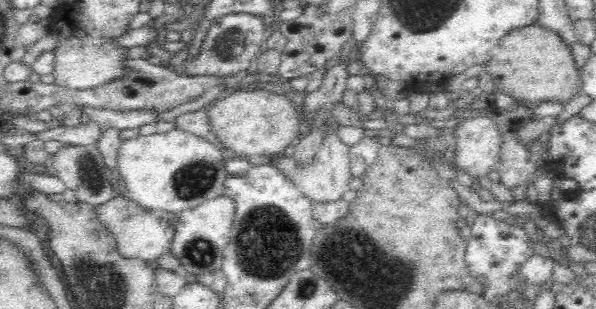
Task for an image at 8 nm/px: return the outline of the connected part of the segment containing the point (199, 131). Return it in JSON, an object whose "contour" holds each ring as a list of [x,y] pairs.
{"contour":[[[207,106],[197,107],[197,110],[193,110],[193,112],[183,113],[176,118],[174,124],[180,129],[192,132],[197,136],[211,141],[222,151],[226,151],[228,154],[236,157],[236,152],[231,150],[231,147],[227,148],[225,141],[219,139],[219,137],[215,134],[213,123],[211,123],[211,119],[209,119],[209,111]]]}

